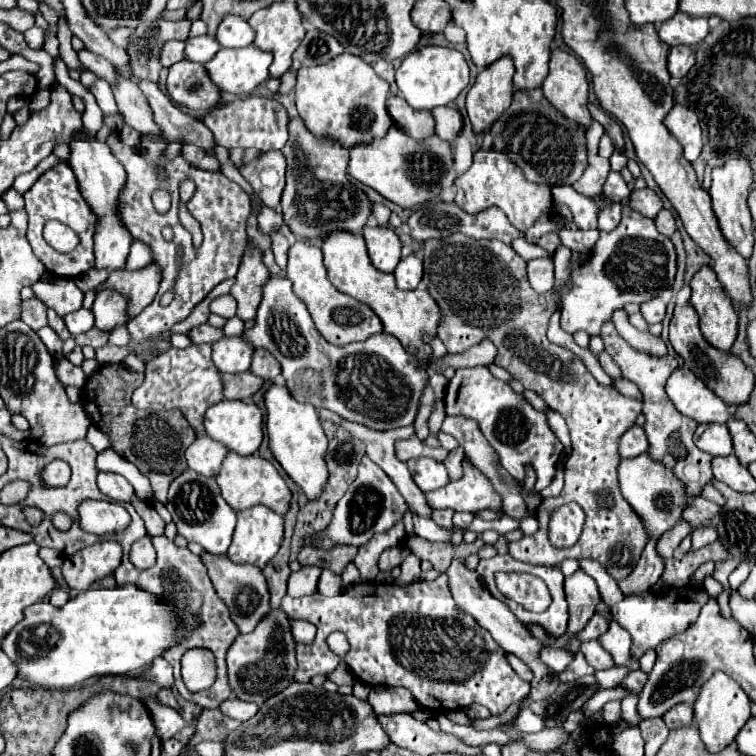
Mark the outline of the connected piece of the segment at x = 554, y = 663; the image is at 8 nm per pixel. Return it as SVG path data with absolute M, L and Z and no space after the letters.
M544 648L544 650L542 650L542 660L544 660L544 664L548 664L556 674L562 672L562 670L570 664L572 658L574 658L572 654L568 654L568 652L564 652L564 650L558 650L558 648Z

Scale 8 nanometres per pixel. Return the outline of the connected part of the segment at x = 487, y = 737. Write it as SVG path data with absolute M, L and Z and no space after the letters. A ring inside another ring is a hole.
M440 714L436 720L438 720L442 732L460 736L466 744L472 744L472 746L484 746L484 744L492 744L492 742L500 746L500 744L506 744L510 740L510 736L502 730L474 730L470 726L452 724L452 720L446 718L446 714ZM496 740L506 740L506 742L496 742Z

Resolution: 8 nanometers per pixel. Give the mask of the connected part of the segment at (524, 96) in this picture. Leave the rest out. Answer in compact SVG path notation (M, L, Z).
M542 90L516 92L510 108L498 122L494 122L490 134L494 138L494 150L510 156L510 160L520 166L524 176L538 184L574 184L588 166L586 130L578 128L576 122L564 118L564 114L550 106Z

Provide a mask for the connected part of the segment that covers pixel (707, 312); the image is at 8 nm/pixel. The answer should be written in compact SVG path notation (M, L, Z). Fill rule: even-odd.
M702 266L694 278L690 280L690 288L692 288L692 298L690 298L690 304L692 308L696 310L698 318L700 318L700 330L702 330L702 336L706 338L708 344L712 344L714 348L718 350L724 350L728 352L736 340L736 334L738 334L738 312L730 300L730 296L724 292L720 280L716 278L714 270L710 266Z

